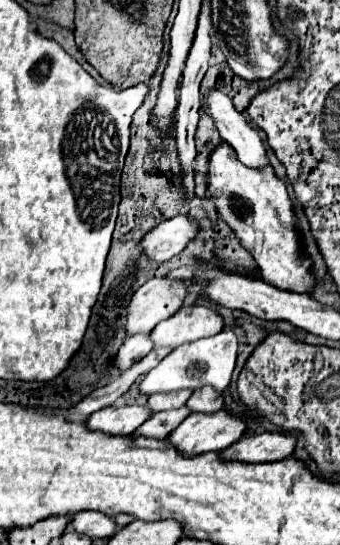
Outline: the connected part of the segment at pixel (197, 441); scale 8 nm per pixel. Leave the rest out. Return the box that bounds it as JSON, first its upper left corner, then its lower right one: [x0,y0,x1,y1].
[169,408,247,454]

